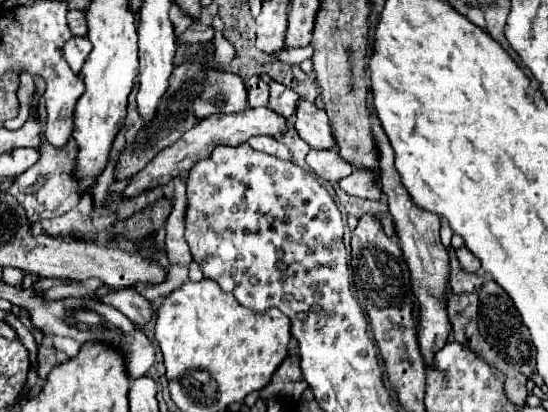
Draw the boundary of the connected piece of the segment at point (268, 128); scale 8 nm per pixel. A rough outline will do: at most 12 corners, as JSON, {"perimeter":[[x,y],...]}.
{"perimeter":[[271,108],[213,114],[161,150],[123,190],[167,186],[217,144],[281,136]]}

